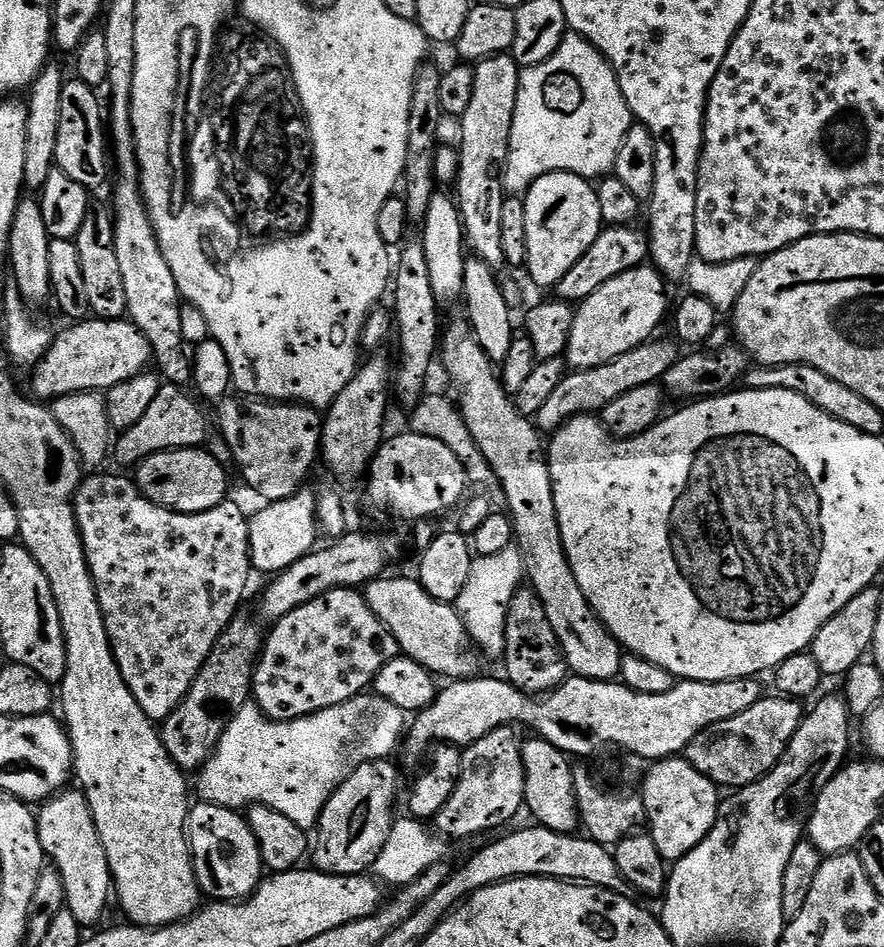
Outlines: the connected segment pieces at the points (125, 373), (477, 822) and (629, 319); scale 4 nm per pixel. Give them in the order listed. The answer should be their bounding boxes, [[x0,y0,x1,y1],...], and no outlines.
[[32,318,152,402],[434,726,524,837],[567,266,670,372]]

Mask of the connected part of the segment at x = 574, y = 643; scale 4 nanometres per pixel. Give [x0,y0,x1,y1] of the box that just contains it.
[442,318,622,681]

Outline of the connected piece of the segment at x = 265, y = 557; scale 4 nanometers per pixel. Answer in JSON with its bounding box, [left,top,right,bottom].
[248,490,317,574]

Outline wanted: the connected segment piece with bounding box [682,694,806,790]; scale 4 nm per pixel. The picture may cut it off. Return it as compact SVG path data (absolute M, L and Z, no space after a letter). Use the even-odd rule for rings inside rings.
M765 695L754 706L750 706L750 710L742 710L742 714L726 718L726 722L718 722L718 726L702 730L702 734L698 734L694 742L684 749L683 759L688 760L698 774L706 774L706 778L710 778L721 789L745 788L766 775L782 758L786 746L805 718L804 707L801 701L790 700L787 696Z

